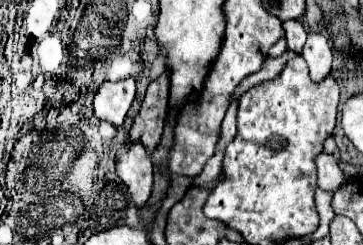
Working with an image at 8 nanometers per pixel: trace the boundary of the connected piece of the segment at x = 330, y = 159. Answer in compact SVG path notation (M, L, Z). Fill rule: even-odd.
M320 153L316 157L316 167L318 167L318 187L324 191L336 191L344 179L336 155Z

